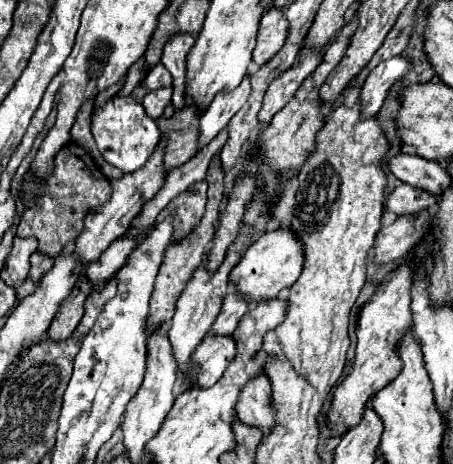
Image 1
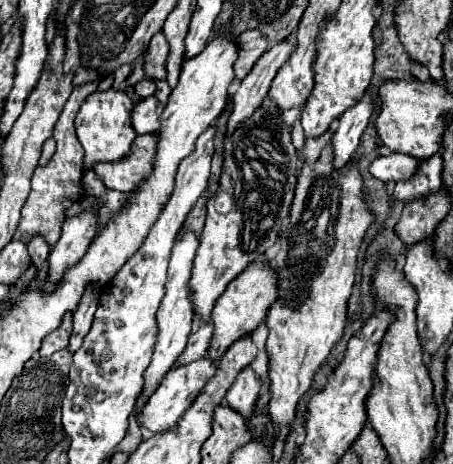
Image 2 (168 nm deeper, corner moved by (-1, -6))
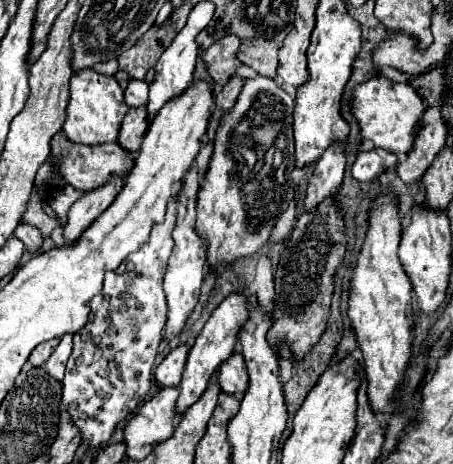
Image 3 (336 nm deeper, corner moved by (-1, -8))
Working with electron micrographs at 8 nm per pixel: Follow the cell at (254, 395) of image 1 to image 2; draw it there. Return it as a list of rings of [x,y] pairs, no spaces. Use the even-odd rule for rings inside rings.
[[[245,366],[241,370],[241,374],[235,378],[233,382],[233,390],[229,388],[225,394],[225,402],[237,410],[243,418],[249,418],[253,414],[257,396],[261,392],[263,380],[253,372],[251,366]]]

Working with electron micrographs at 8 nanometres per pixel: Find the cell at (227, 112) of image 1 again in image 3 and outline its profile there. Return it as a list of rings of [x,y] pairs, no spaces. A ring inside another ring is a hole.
[[[179,192],[167,206],[167,216],[151,230],[149,242],[113,272],[107,272],[101,294],[93,298],[89,320],[73,338],[73,352],[63,378],[63,408],[81,432],[87,448],[109,444],[119,422],[143,402],[151,388],[151,372],[167,322],[163,276],[173,250],[173,228],[177,222]]]

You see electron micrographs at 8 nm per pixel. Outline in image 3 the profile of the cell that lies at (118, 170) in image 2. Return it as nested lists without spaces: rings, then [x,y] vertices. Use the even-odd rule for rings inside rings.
[[[63,132],[53,136],[51,152],[53,152],[55,160],[59,162],[59,172],[63,174],[67,184],[71,184],[83,192],[101,188],[103,184],[109,182],[111,176],[119,176],[125,180],[135,164],[133,154],[129,150],[125,150],[119,142],[117,144],[101,144],[97,148],[81,148],[81,144],[69,144],[69,140],[63,138]]]

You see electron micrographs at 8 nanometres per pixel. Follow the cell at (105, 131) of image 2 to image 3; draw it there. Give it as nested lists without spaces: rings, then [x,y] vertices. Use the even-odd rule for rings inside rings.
[[[81,70],[71,78],[71,100],[67,106],[67,118],[63,124],[65,136],[75,144],[97,146],[105,142],[117,142],[121,122],[129,106],[125,104],[121,86],[113,80],[113,76],[101,76],[95,70]]]

